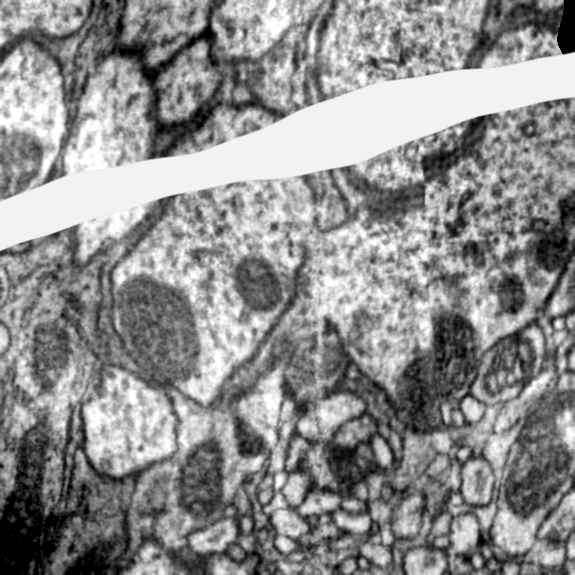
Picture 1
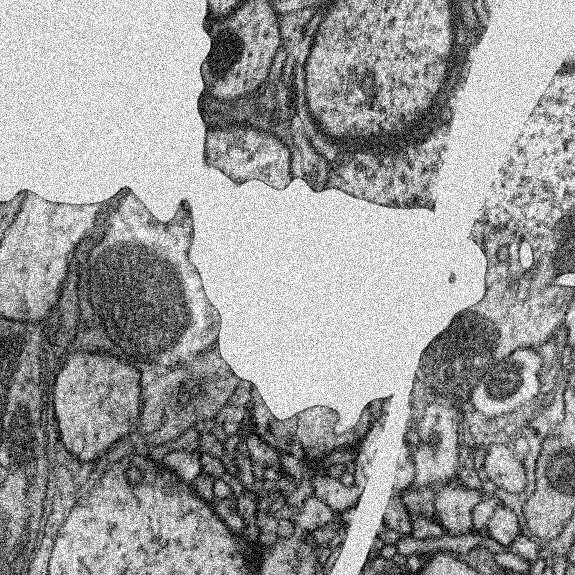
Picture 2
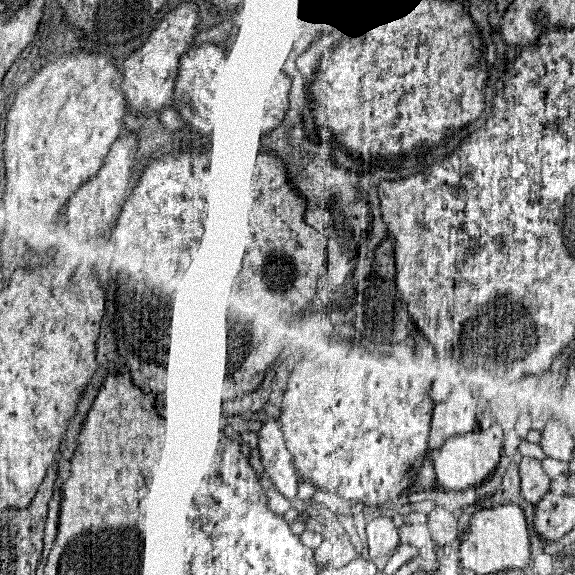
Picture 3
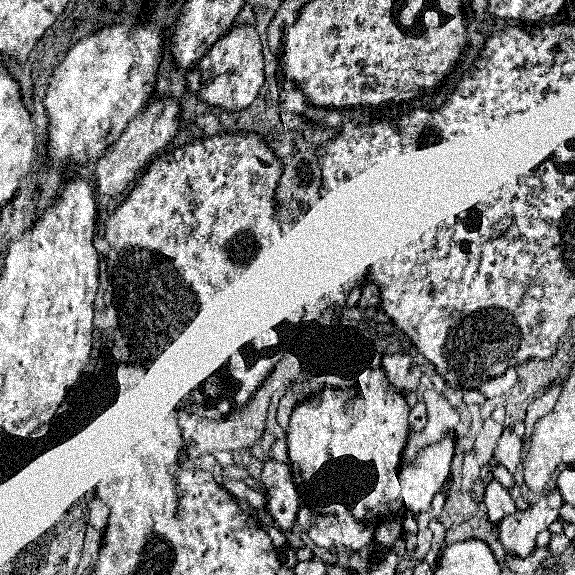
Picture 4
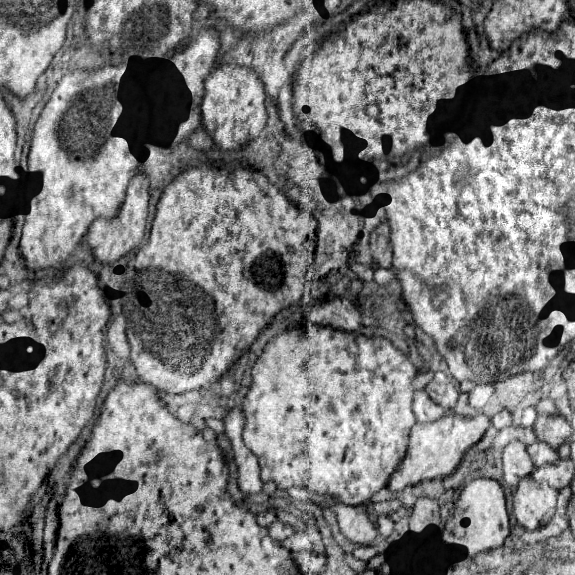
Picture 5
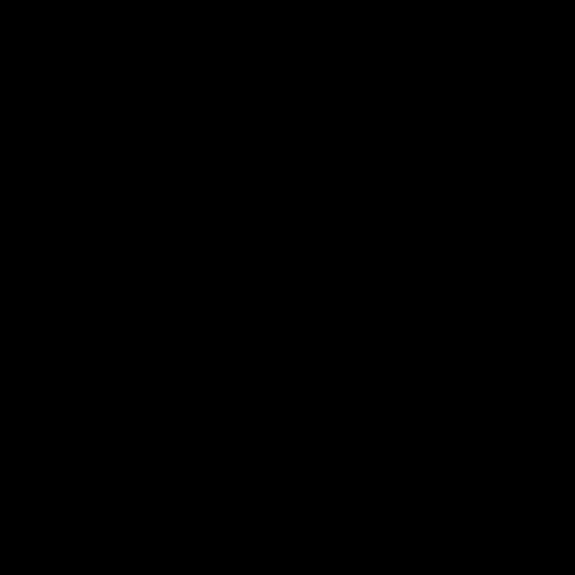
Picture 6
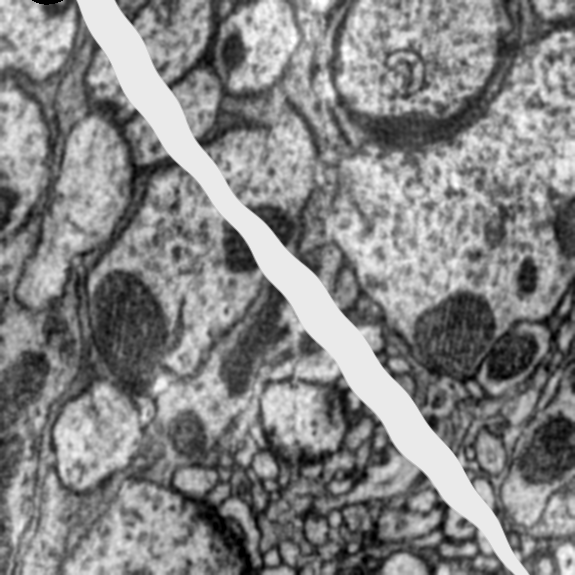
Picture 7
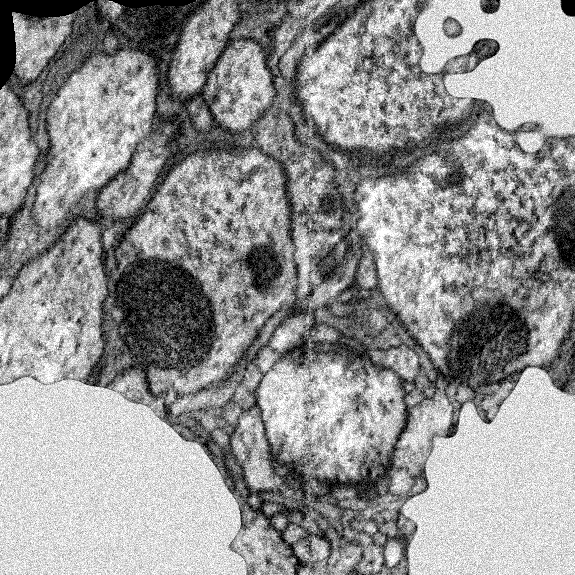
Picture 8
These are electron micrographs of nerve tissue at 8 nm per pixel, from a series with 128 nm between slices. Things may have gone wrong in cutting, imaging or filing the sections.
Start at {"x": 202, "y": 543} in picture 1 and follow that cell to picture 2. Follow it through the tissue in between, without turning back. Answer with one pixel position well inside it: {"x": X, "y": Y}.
{"x": 186, "y": 466}

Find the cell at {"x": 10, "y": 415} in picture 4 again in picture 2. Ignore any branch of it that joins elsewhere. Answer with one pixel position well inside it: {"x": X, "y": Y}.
{"x": 23, "y": 280}

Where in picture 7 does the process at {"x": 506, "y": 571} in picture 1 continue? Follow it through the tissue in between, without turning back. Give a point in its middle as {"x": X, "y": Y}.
{"x": 528, "y": 545}

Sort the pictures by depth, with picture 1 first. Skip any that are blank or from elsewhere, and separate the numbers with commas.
1, 7, 2, 4, 8, 3, 5

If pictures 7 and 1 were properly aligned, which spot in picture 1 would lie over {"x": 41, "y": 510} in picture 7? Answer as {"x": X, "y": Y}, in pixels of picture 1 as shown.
{"x": 70, "y": 498}

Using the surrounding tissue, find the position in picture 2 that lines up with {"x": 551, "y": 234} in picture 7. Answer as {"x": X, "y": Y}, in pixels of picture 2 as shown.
{"x": 546, "y": 259}

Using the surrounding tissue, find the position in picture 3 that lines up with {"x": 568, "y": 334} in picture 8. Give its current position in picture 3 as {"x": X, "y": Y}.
{"x": 569, "y": 333}

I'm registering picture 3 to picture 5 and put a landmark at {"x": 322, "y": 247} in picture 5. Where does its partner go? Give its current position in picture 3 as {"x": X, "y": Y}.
{"x": 334, "y": 248}

